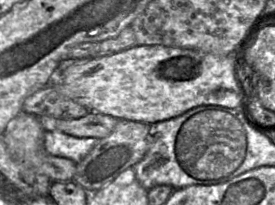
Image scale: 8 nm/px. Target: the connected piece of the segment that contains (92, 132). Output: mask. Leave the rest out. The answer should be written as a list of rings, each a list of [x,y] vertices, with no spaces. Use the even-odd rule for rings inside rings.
[[[89,112],[77,119],[57,119],[47,115],[37,117],[45,131],[59,131],[79,138],[102,139],[108,136],[119,122],[119,119],[113,116],[98,112]]]

